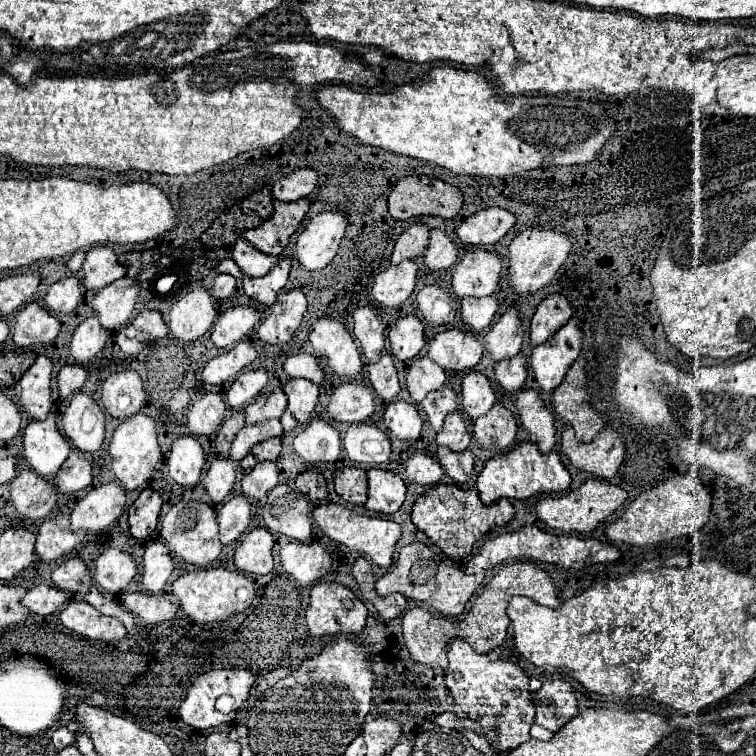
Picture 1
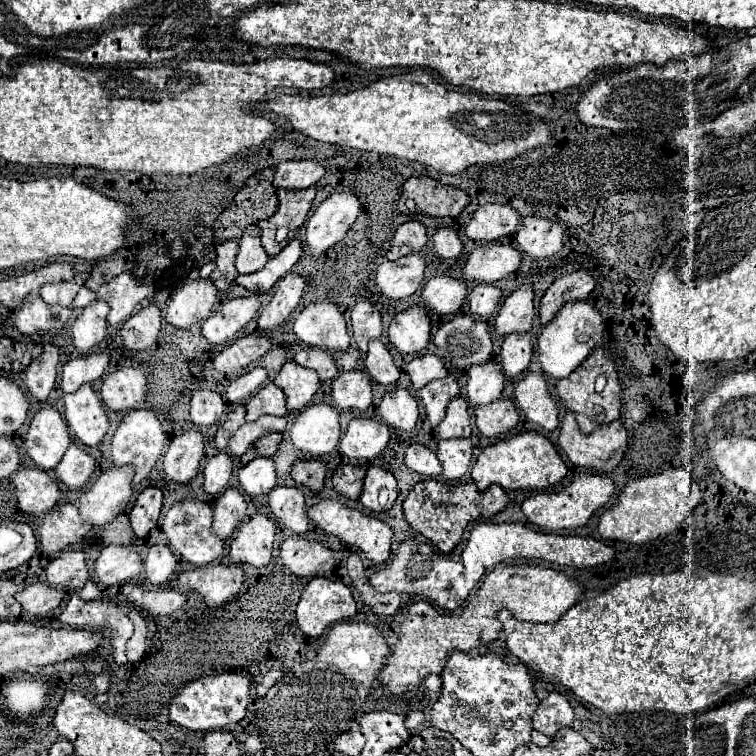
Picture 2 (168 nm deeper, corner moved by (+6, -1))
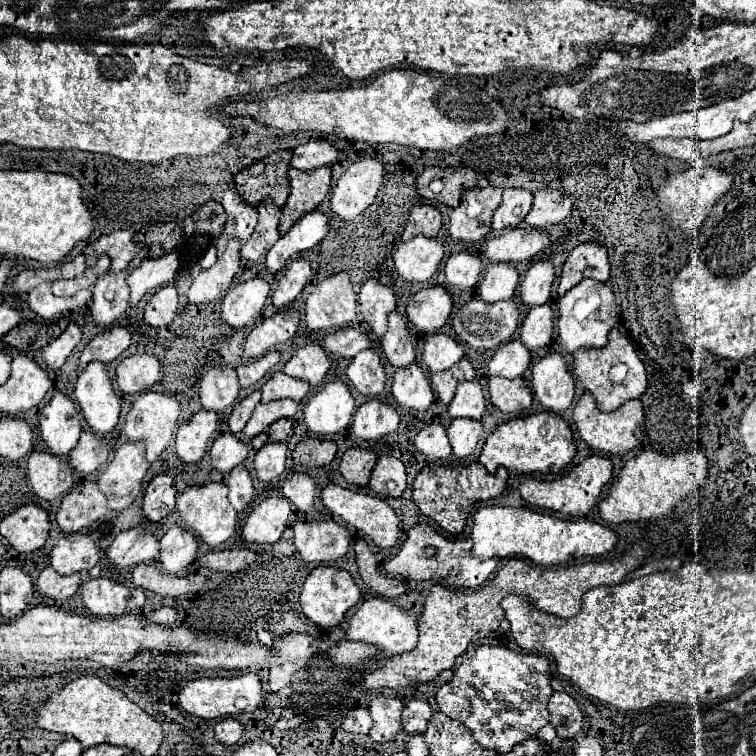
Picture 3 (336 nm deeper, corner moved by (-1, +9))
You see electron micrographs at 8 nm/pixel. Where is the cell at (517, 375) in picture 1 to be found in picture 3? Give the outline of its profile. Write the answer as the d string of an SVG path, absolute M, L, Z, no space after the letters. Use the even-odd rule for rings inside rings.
M541 304L529 310L525 316L521 328L519 328L519 340L523 346L531 352L547 346L551 342L553 334L553 310L549 304Z

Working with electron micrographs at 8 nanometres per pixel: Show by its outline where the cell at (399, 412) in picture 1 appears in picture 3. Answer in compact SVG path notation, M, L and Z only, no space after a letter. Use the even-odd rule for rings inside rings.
M411 364L401 368L393 376L393 398L399 406L425 412L433 402L433 390L421 370L421 366Z

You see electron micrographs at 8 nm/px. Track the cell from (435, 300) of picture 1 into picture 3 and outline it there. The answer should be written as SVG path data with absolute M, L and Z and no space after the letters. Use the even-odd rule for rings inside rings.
M461 252L447 260L445 282L455 290L471 290L479 282L481 260L475 254Z

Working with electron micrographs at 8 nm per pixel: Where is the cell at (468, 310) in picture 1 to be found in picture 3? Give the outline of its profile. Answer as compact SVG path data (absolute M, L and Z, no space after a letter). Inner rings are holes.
M491 264L479 284L479 296L485 302L509 300L515 294L519 274L511 264Z

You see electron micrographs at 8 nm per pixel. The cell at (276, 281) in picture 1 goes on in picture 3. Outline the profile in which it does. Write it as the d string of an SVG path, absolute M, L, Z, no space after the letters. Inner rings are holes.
M319 210L305 214L285 236L279 238L279 242L269 250L265 258L265 268L271 274L277 274L285 268L289 260L293 260L299 252L313 248L323 240L329 228L329 218L321 214Z

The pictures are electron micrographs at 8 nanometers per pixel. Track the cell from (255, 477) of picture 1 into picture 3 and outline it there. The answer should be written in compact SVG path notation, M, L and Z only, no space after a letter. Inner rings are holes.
M265 444L257 454L255 454L255 474L259 480L269 482L277 476L283 474L285 470L285 460L287 460L287 446L285 444Z

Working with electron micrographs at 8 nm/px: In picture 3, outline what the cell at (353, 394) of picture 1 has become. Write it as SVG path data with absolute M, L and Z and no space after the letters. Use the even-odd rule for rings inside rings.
M373 348L359 352L347 368L347 378L355 390L367 398L381 394L385 388L385 370L379 354Z

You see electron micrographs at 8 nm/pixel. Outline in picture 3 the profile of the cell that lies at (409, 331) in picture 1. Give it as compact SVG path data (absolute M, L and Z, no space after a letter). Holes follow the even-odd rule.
M443 286L419 290L407 304L407 320L419 334L437 332L449 318L453 308L451 296Z

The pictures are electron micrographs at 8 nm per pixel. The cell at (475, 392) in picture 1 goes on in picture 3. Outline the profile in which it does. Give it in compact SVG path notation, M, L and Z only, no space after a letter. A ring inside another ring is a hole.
M511 340L495 352L495 356L487 366L487 372L489 376L515 380L523 376L523 372L529 368L529 362L531 362L531 352L525 350L525 346L521 346L519 340Z

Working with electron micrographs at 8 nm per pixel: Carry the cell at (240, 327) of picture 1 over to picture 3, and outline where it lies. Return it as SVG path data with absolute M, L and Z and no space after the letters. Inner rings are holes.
M253 278L235 286L221 302L221 320L231 328L243 328L261 316L261 308L267 296L269 284L261 278Z

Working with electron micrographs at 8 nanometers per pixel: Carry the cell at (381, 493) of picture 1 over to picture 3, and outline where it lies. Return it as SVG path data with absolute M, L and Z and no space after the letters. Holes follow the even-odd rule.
M379 456L373 472L369 490L373 490L379 496L393 496L395 498L403 494L405 490L405 466L401 460L391 456Z

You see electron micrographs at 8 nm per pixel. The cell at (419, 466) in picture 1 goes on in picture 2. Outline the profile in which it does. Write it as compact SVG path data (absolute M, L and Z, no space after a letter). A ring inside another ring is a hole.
M410 444L406 448L406 466L418 474L422 474L424 478L432 476L440 476L442 472L442 466L440 466L440 460L436 458L436 454L424 446L424 444Z

